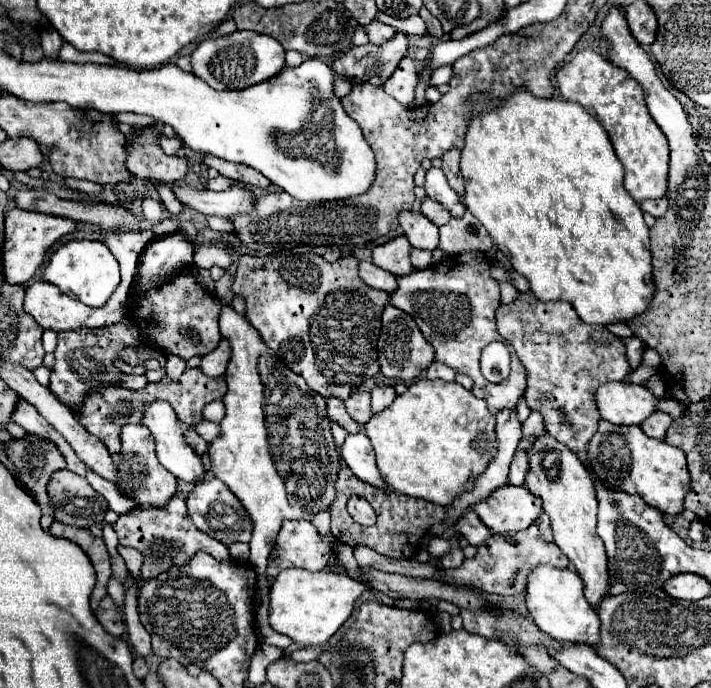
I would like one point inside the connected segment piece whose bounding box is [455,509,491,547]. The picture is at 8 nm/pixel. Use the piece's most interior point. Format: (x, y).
(470, 526)

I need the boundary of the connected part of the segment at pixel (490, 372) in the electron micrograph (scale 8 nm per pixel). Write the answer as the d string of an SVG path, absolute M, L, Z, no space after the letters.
M495 341L483 349L481 373L487 381L499 383L509 377L509 351L503 343Z

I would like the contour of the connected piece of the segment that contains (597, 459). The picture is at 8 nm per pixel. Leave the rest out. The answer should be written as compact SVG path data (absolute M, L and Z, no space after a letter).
M599 421L599 429L589 441L587 457L595 479L631 495L639 495L647 505L659 509L663 515L681 515L683 499L691 489L691 479L685 463L685 453L659 439L649 439L639 425L613 425Z

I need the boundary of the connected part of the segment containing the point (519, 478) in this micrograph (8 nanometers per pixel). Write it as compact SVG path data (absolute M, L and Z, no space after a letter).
M523 449L515 451L515 457L511 461L511 471L509 471L509 485L523 485L529 469L529 457Z

